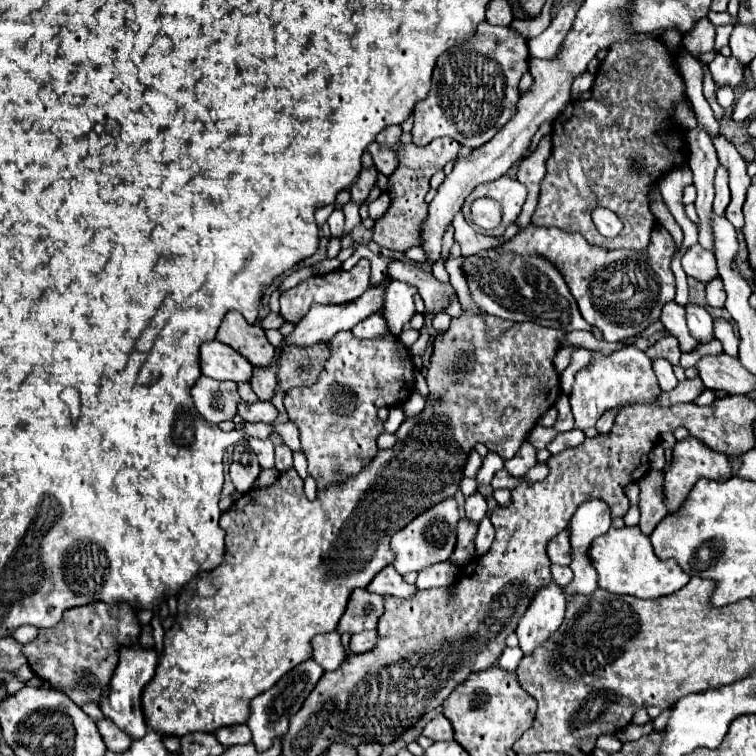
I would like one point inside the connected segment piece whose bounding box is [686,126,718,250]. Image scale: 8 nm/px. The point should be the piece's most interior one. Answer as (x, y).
(703, 162)

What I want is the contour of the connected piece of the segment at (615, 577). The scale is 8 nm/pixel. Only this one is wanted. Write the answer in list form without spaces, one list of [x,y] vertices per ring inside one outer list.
[[[638,526],[634,528],[610,528],[606,534],[598,536],[590,546],[590,558],[594,568],[598,570],[598,584],[600,588],[612,594],[630,594],[636,598],[660,598],[674,594],[676,590],[684,588],[690,582],[690,574],[680,570],[676,560],[660,562],[656,558],[650,538],[640,532]]]

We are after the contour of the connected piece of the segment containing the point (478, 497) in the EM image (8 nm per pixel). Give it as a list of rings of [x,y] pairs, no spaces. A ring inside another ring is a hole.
[[[474,492],[470,498],[466,498],[466,518],[472,520],[472,522],[480,522],[484,516],[486,516],[486,500],[480,492]]]

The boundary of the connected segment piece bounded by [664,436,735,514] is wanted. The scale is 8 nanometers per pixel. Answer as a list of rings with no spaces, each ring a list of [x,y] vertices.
[[[688,436],[682,442],[676,442],[674,452],[672,452],[672,462],[668,472],[664,474],[664,504],[668,512],[678,512],[682,508],[682,504],[686,502],[692,486],[698,482],[698,478],[710,478],[713,480],[727,480],[730,476],[734,476],[734,472],[728,466],[728,456],[726,454],[718,454],[714,450],[710,450],[708,446],[704,446],[700,440]]]

